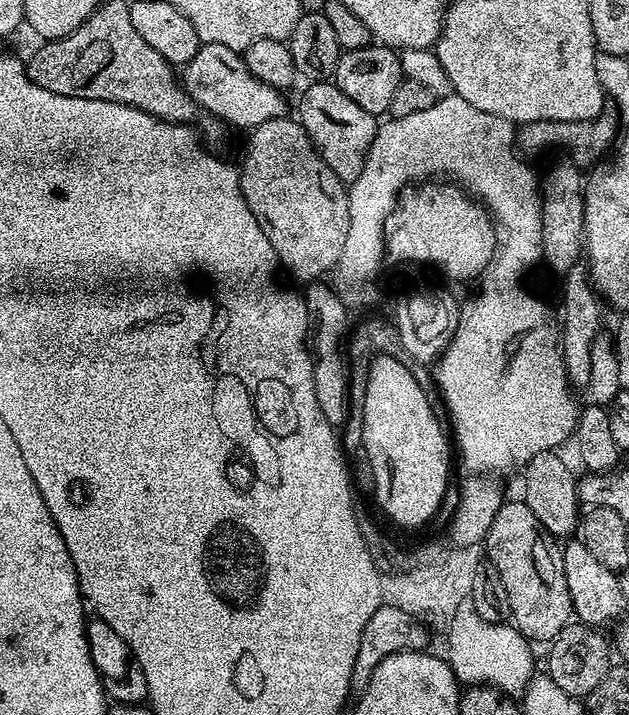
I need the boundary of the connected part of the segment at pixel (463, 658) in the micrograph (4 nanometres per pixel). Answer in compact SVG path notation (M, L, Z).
M471 597L458 604L449 624L446 658L459 681L493 687L512 696L514 693L523 693L536 669L532 654L533 645L517 631L515 625L486 622L477 614Z

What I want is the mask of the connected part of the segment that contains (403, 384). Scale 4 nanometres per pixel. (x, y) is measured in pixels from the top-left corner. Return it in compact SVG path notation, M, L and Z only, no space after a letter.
M376 354L367 365L364 377L363 448L373 466L376 483L374 500L380 503L381 510L400 528L420 528L439 510L444 500L444 491L448 488L450 440L444 437L445 425L435 416L426 394L422 394L422 386L418 386L415 371L396 359L400 358L392 354Z

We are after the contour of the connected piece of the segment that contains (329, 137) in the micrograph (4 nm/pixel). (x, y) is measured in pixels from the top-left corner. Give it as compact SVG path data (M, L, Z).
M312 82L300 100L298 119L312 139L312 145L332 173L345 185L352 185L362 174L366 154L376 137L377 117L372 116L358 102L350 102L346 94L332 82Z

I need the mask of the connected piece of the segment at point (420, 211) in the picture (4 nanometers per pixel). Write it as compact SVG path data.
M420 182L405 188L395 197L392 213L384 223L384 246L391 259L393 256L396 260L408 260L404 262L416 266L431 266L437 273L450 278L480 278L496 255L498 237L487 208L463 188L452 182Z

